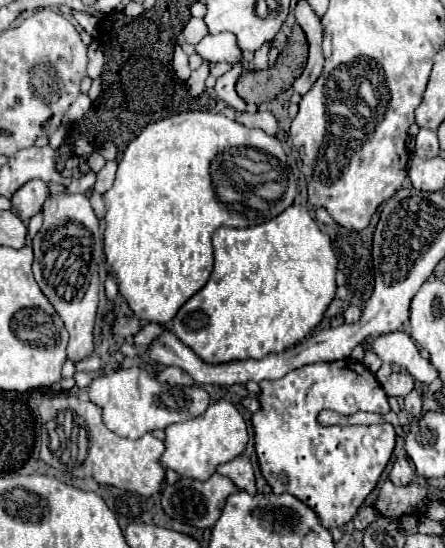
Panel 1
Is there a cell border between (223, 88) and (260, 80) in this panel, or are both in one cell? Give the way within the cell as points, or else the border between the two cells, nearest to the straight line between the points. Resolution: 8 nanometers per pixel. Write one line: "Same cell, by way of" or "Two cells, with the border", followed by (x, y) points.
Two cells, with the border (246, 68), (240, 78), (237, 79), (236, 92), (248, 104)

